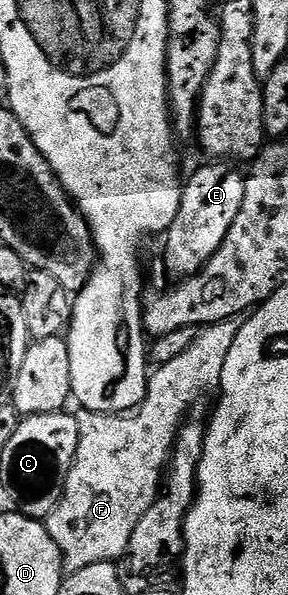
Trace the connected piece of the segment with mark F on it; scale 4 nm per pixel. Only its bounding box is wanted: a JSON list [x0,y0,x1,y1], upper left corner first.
[45,318,240,572]

